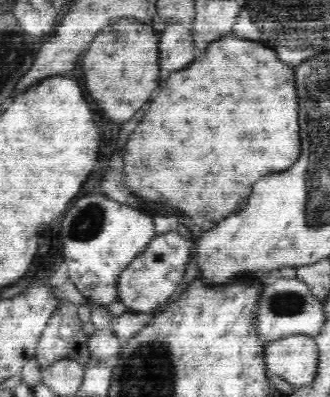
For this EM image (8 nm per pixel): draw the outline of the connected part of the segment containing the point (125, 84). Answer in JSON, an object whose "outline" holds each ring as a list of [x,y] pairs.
{"outline":[[[119,19],[95,37],[83,59],[83,81],[91,99],[115,123],[129,121],[159,85],[159,33],[152,25]]]}

